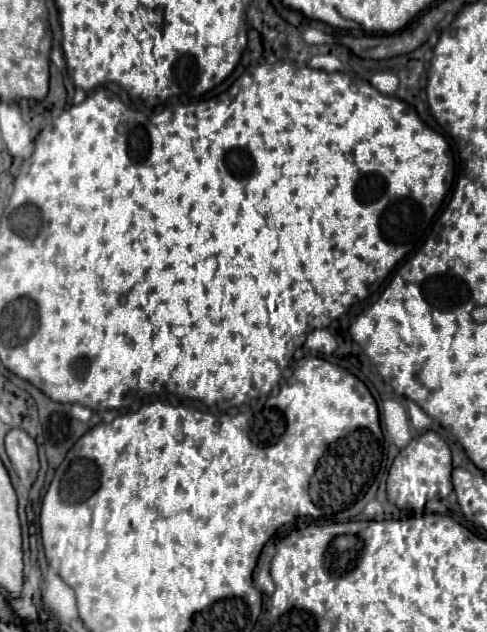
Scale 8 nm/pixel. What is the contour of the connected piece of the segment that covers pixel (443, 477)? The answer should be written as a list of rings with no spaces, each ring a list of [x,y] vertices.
[[[426,431],[424,435],[414,437],[408,443],[408,447],[404,447],[396,455],[396,459],[388,471],[388,479],[386,479],[388,501],[394,503],[398,509],[418,511],[424,507],[424,503],[428,499],[434,499],[434,497],[446,499],[448,493],[452,491],[450,473],[452,473],[450,447],[436,431]]]

